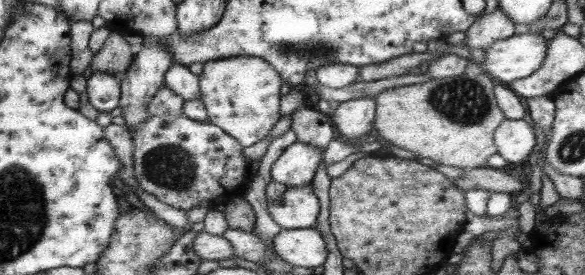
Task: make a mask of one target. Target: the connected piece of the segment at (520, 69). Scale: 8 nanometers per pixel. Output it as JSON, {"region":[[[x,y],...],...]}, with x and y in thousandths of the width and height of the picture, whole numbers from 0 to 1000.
{"region":[[[889,109],[889,116],[877,120],[868,138],[853,142],[846,156],[839,156],[827,182],[827,215],[815,236],[844,295],[867,309],[872,295],[908,273],[925,244],[925,229],[928,229],[928,215],[933,204],[937,153],[938,145],[932,145],[925,120],[909,124],[908,116]]]}

